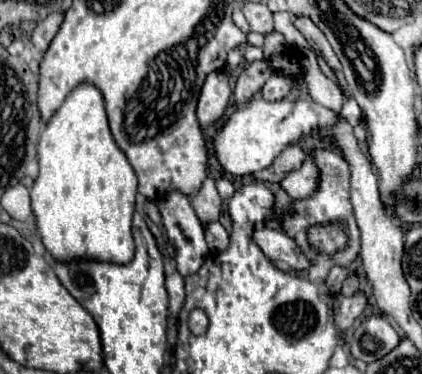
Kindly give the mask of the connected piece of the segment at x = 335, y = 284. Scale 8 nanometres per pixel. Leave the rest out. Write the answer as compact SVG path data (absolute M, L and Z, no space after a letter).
M341 266L331 268L331 272L329 272L327 280L325 280L327 288L329 288L333 294L341 292L341 284L343 284L343 280L345 280L345 278L349 278L349 274L351 274L351 270L349 270L349 268L341 268Z

